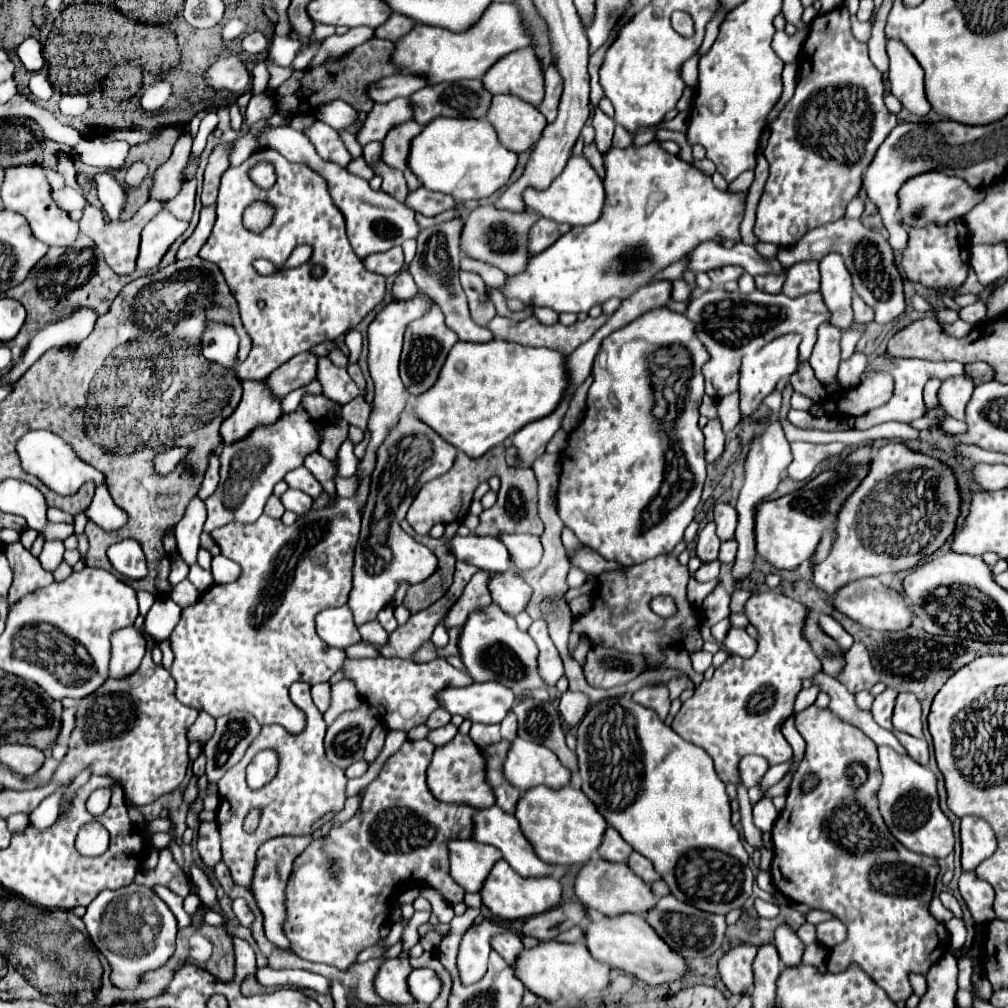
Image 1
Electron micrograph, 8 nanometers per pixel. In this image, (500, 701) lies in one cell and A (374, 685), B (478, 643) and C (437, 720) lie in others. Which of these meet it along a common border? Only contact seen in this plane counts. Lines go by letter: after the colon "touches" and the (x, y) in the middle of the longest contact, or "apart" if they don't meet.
A: touches (450, 687)
B: touches (497, 682)
C: touches (447, 710)

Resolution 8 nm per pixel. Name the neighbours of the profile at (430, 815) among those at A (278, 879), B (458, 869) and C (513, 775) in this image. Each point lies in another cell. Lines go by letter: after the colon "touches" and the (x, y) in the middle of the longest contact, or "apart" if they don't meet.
A: touches (284, 895)
B: touches (448, 863)
C: apart

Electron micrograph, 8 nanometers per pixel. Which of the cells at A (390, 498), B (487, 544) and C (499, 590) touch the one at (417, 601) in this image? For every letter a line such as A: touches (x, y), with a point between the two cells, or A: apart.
A: touches (436, 565)
B: touches (452, 551)
C: apart

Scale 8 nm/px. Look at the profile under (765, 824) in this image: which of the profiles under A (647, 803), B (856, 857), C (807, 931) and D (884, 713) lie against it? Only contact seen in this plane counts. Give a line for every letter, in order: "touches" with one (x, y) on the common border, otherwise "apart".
A: apart
B: touches (775, 822)
C: apart
D: apart

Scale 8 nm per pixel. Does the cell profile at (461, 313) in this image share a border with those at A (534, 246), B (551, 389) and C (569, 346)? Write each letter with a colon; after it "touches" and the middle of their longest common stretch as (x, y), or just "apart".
A: apart
B: touches (477, 342)
C: touches (490, 331)

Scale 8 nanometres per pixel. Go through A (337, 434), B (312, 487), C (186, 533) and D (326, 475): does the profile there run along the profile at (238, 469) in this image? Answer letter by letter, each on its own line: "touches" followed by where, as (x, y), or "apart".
A: touches (320, 436)
B: touches (291, 469)
C: touches (206, 515)
D: touches (307, 455)

